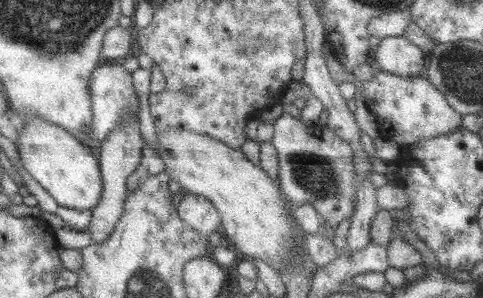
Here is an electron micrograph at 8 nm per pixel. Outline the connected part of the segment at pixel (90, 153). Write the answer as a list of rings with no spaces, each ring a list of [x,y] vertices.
[[[46,118],[32,119],[21,133],[20,143],[17,144],[21,161],[60,205],[81,212],[92,210],[99,204],[105,183],[101,163],[93,149],[83,146],[67,129],[46,121]]]

